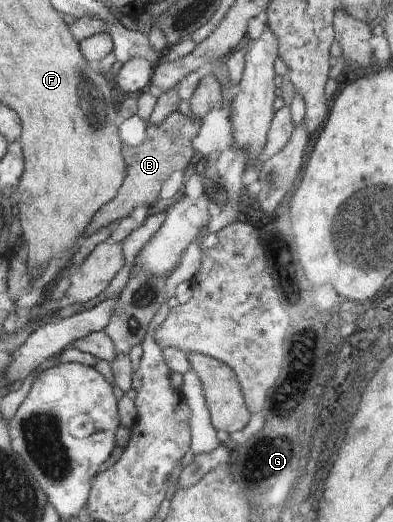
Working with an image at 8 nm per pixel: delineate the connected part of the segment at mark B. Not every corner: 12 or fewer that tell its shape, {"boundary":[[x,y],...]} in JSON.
{"boundary":[[177,111],[149,123],[138,146],[122,143],[117,195],[83,236],[153,206],[163,183],[195,155],[201,122]]}

